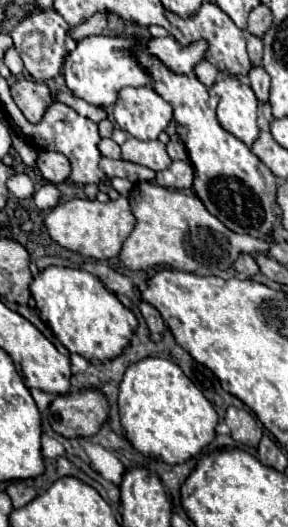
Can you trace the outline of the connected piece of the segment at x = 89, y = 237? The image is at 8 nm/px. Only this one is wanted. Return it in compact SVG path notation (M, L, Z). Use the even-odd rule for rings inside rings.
M120 196L118 200L110 200L106 204L98 200L88 200L88 198L74 198L54 206L46 214L44 226L48 228L50 238L58 242L62 248L68 248L88 258L104 260L104 258L114 258L120 254L124 240L134 228L134 216L124 196Z

